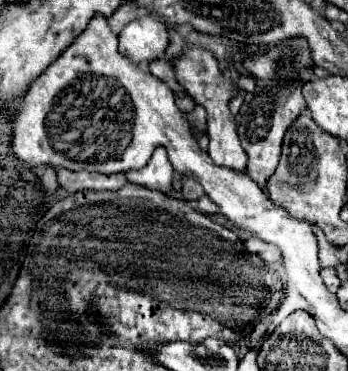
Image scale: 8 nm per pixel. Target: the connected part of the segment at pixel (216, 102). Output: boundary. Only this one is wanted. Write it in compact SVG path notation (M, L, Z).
M184 47L182 55L174 61L174 69L176 69L176 79L188 91L188 95L196 103L204 105L206 111L208 111L208 133L210 133L208 155L210 155L210 159L216 165L228 167L232 171L246 173L248 155L240 145L240 139L238 139L238 133L236 133L236 121L234 121L234 115L228 109L228 101L232 99L236 87L246 89L246 91L254 91L254 87L256 87L254 79L252 77L240 77L238 81L224 81L214 55L206 49L198 49L198 47Z

